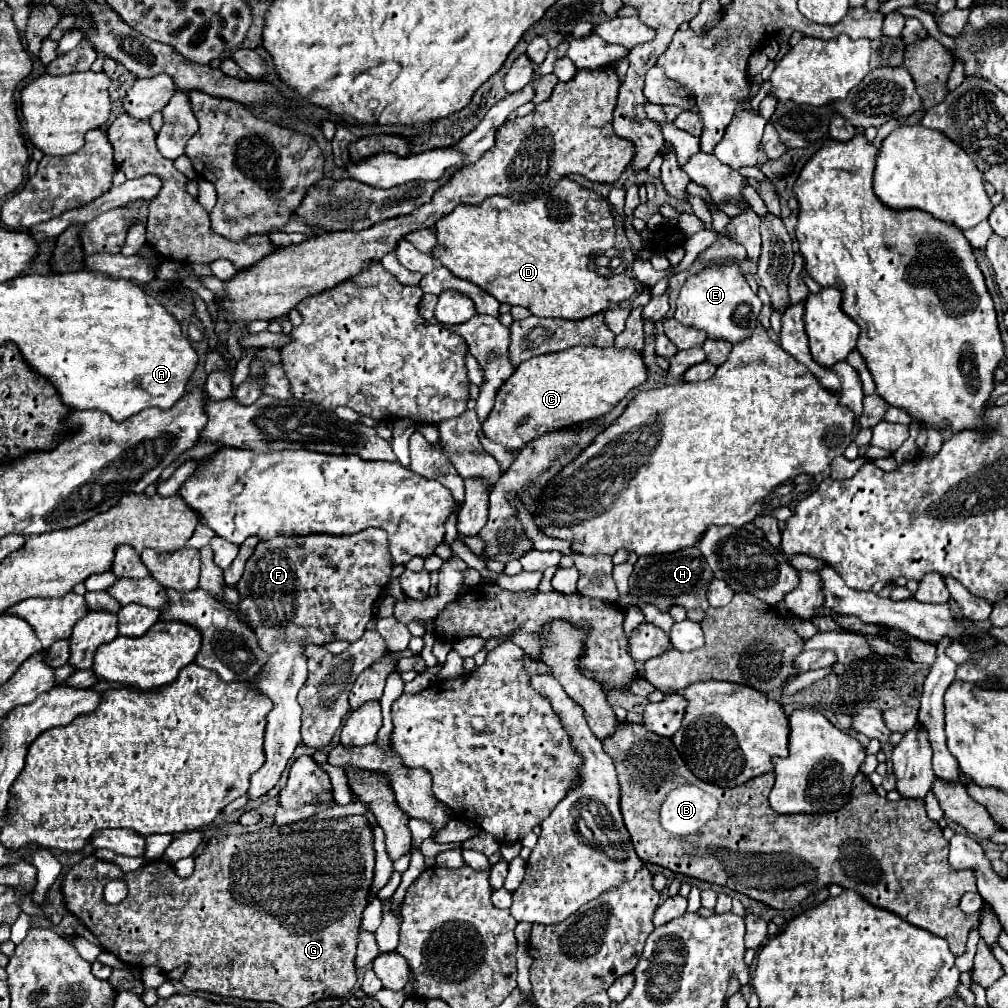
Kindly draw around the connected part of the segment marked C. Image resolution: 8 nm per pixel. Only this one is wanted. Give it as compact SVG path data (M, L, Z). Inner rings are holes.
M574 346L556 354L522 362L496 394L496 404L484 422L486 438L516 450L538 436L594 420L610 412L632 388L644 384L648 368L642 352L632 348Z

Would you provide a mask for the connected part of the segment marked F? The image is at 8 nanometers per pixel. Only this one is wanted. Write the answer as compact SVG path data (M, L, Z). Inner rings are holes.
M368 528L352 536L276 536L256 546L244 576L236 586L242 596L238 608L256 632L262 650L270 652L270 660L266 662L270 674L262 678L256 688L272 700L274 708L268 714L264 736L266 762L250 776L250 800L262 798L278 784L288 760L302 740L302 708L296 700L296 694L308 676L302 650L308 644L322 646L334 640L360 640L366 624L374 616L380 592L390 582L390 572L388 536L380 528Z

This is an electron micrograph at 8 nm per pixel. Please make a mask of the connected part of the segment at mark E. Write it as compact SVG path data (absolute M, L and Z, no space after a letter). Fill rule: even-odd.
M726 262L708 266L684 282L676 300L674 318L684 326L696 326L700 330L706 330L708 338L722 338L736 344L752 334L760 308L762 302L748 286L740 266L736 262Z

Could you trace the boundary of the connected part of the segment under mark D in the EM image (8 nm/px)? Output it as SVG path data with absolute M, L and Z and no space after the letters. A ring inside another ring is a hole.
M562 178L556 184L556 198L538 198L532 202L512 202L506 196L492 196L480 206L458 206L452 214L444 216L436 224L436 238L440 248L434 248L434 258L446 266L454 276L474 282L498 302L510 306L524 306L540 318L564 318L582 320L608 306L626 302L634 292L636 284L632 276L621 273L607 279L590 270L590 252L596 248L614 246L614 220L610 206L604 198L592 190L580 188L570 178Z

